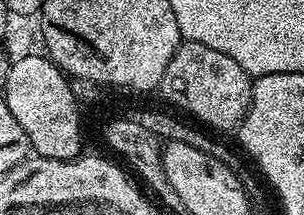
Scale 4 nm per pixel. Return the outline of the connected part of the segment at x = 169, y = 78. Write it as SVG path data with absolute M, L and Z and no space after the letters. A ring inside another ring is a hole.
M183 41L172 60L168 60L168 68L164 68L160 87L160 94L163 94L172 105L179 106L183 110L183 115L191 114L186 116L195 123L203 122L198 123L203 127L211 126L206 127L211 131L233 131L249 112L253 91L251 74L240 68L240 64L232 60L232 56L216 52L216 48L208 48L208 44L188 41Z

